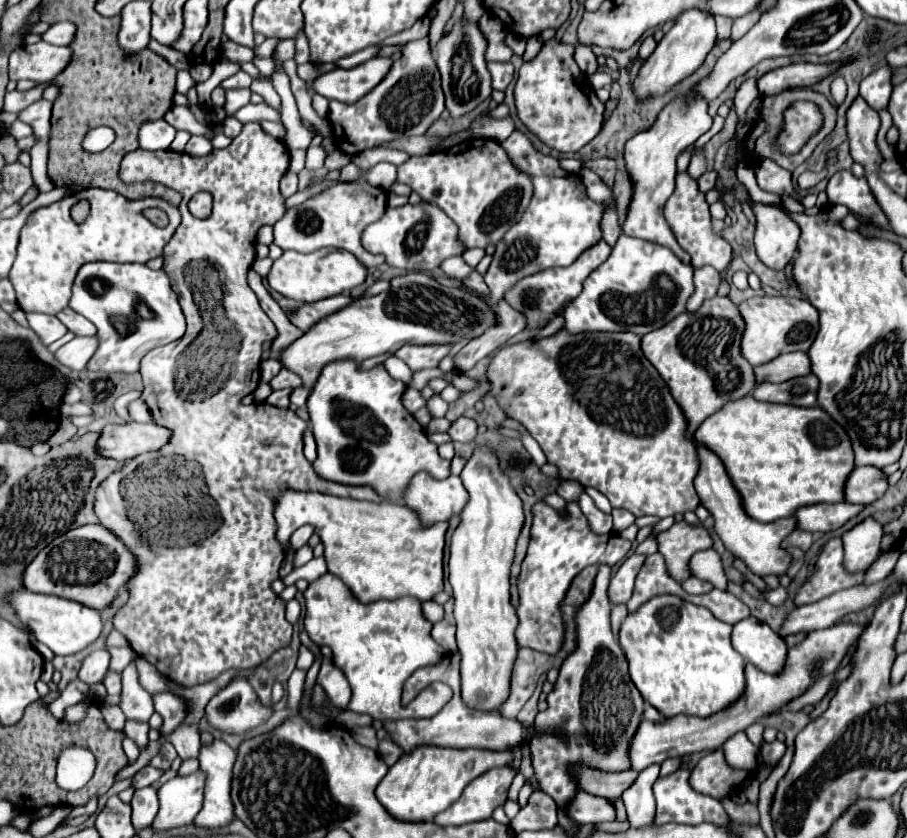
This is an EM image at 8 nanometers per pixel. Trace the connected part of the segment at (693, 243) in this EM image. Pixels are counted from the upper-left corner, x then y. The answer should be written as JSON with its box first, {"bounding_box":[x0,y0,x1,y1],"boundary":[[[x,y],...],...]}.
{"bounding_box":[664,172,732,274],"boundary":[[[686,172],[676,176],[676,190],[674,194],[668,198],[666,206],[664,206],[664,214],[668,218],[668,224],[672,226],[672,230],[676,232],[676,240],[678,244],[692,256],[692,264],[694,266],[714,266],[720,274],[730,266],[732,262],[732,250],[730,246],[712,230],[710,224],[710,210],[708,210],[708,202],[704,198],[702,192],[698,192],[698,184],[694,178],[690,178]]]}

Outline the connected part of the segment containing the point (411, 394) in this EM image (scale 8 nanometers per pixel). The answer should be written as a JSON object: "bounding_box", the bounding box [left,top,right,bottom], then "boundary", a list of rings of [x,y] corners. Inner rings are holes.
{"bounding_box":[402,388,426,414],"boundary":[[[408,388],[408,390],[404,392],[402,402],[404,402],[404,406],[406,406],[412,414],[414,414],[416,410],[420,410],[420,408],[426,404],[426,400],[420,396],[420,392],[418,392],[416,388]]]}

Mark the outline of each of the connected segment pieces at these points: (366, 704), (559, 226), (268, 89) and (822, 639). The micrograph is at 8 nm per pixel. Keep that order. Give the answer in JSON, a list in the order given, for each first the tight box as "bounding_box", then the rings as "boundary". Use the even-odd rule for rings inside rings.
[{"bounding_box":[304,572,446,722],"boundary":[[[330,572],[306,588],[304,600],[304,626],[308,636],[314,644],[332,650],[332,660],[350,682],[352,700],[348,710],[368,714],[380,722],[404,718],[400,710],[400,688],[406,678],[416,668],[438,664],[440,656],[446,654],[430,634],[432,622],[424,616],[422,602],[414,598],[398,598],[360,604],[342,580]]]},{"bounding_box":[484,130,602,304],"boundary":[[[514,130],[502,142],[502,146],[514,160],[514,164],[520,170],[524,168],[524,172],[532,176],[534,198],[520,222],[516,222],[516,226],[512,226],[496,244],[492,264],[484,274],[484,282],[490,288],[492,304],[496,304],[502,298],[502,294],[508,292],[508,288],[512,288],[512,284],[516,284],[524,276],[552,266],[570,266],[586,248],[590,248],[592,244],[596,244],[596,240],[602,238],[602,206],[586,196],[586,188],[584,182],[580,182],[580,176],[562,170],[556,158],[544,156],[538,150],[534,150],[528,136],[520,130]]]},{"bounding_box":[242,62,280,112],"boundary":[[[252,62],[242,64],[242,70],[244,70],[244,72],[248,72],[248,74],[250,74],[250,78],[252,78],[252,86],[250,86],[250,90],[252,90],[252,92],[256,92],[256,94],[260,94],[268,106],[272,106],[274,110],[278,110],[278,112],[280,112],[280,96],[276,94],[276,90],[274,90],[274,86],[272,86],[270,78],[262,76],[262,74],[258,72],[258,68],[256,68]]]},{"bounding_box":[630,624,864,772],"boundary":[[[840,624],[836,628],[816,630],[816,632],[808,634],[798,646],[788,650],[788,664],[786,664],[786,668],[784,668],[784,672],[780,676],[764,674],[764,672],[756,670],[752,664],[746,664],[746,682],[748,682],[748,686],[746,686],[744,696],[738,702],[734,702],[730,708],[718,712],[716,716],[708,716],[708,718],[676,716],[676,718],[666,718],[660,724],[652,724],[648,720],[642,720],[634,740],[630,744],[632,768],[640,772],[640,770],[648,768],[652,762],[660,764],[666,758],[686,756],[686,754],[692,754],[692,752],[720,748],[736,732],[746,730],[758,718],[778,710],[780,706],[788,704],[792,698],[804,694],[808,684],[812,682],[812,660],[816,660],[816,656],[822,658],[822,666],[820,666],[822,674],[834,672],[836,666],[840,664],[842,656],[846,654],[848,646],[862,634],[862,630],[864,628],[856,626],[856,624]]]}]

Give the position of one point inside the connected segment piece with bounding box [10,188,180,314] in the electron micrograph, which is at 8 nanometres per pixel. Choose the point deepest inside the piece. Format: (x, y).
(51, 250)

